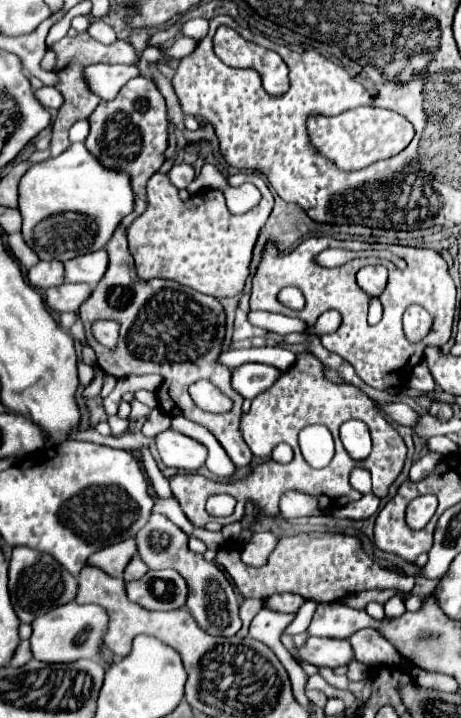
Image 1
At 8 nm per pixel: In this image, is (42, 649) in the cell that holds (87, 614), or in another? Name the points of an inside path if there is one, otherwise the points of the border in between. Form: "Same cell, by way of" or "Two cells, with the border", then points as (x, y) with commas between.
Same cell, by way of (61, 624)

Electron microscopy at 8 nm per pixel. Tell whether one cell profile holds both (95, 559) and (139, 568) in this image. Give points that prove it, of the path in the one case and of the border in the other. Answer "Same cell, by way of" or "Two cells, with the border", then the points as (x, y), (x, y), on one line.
Two cells, with the border (124, 578), (124, 572), (127, 568), (127, 565), (129, 565), (130, 560), (133, 560), (134, 556), (138, 556)

